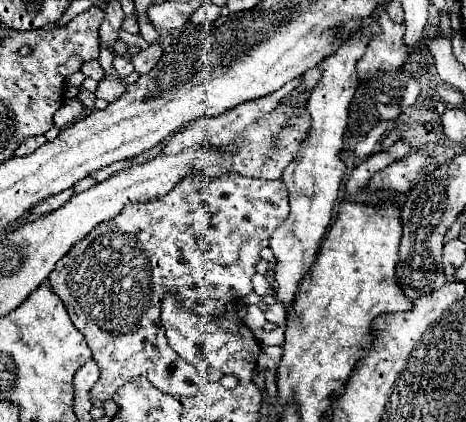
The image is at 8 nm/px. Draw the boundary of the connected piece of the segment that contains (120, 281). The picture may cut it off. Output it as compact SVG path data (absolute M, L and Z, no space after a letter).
M191 175L189 179L183 179L181 183L177 183L177 187L173 187L171 193L155 199L155 201L149 201L149 203L133 203L133 205L127 205L115 219L107 221L107 223L101 223L97 229L93 229L85 239L81 239L71 251L69 255L65 255L65 259L61 259L57 263L57 267L53 269L53 273L49 275L49 283L51 283L51 289L57 293L57 297L63 301L75 329L79 329L89 345L89 349L93 351L93 359L97 361L99 369L101 369L101 377L99 381L93 385L93 391L89 393L91 399L97 399L97 401L107 401L111 399L111 395L115 395L115 391L127 383L129 379L137 377L137 375L143 375L147 377L151 383L155 383L155 387L159 387L161 391L165 393L171 393L171 395L195 395L197 393L197 371L193 365L185 363L167 343L167 337L165 337L165 331L163 331L163 325L161 325L161 319L159 319L159 313L161 313L161 297L165 291L173 291L177 297L181 297L183 305L187 311L195 313L197 315L223 315L225 313L225 307L227 303L233 303L233 301L239 301L243 299L245 295L249 295L253 291L253 275L257 273L255 271L255 265L261 261L261 249L269 247L269 237L273 235L273 231L285 223L289 215L289 205L287 205L287 187L281 179L277 181L269 181L269 179L249 179L245 175L219 175L217 179L205 179L205 175Z

